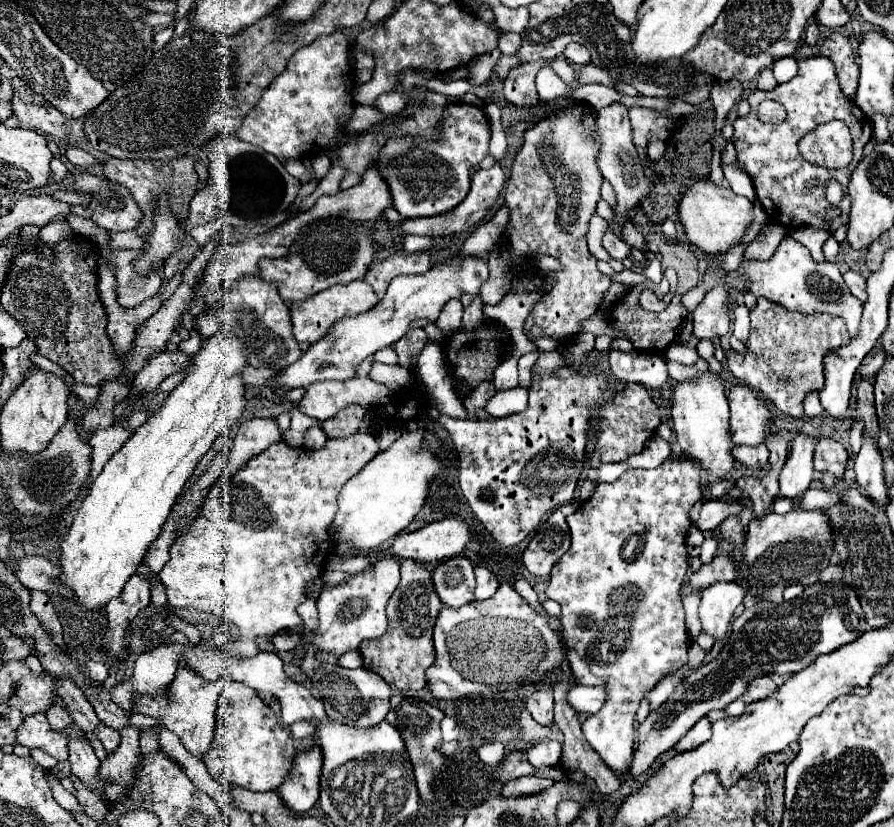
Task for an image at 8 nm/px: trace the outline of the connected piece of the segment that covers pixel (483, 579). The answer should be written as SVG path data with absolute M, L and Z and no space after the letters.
M476 567L476 591L474 591L474 601L484 601L490 599L496 589L498 589L498 581L496 577L486 569L486 567Z

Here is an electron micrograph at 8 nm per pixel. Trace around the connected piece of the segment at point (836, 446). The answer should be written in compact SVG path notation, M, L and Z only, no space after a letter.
M820 439L814 449L813 466L816 471L830 469L836 477L844 477L848 463L848 451L834 439Z

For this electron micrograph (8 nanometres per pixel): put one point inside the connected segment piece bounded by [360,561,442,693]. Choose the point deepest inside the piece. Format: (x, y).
(401, 656)

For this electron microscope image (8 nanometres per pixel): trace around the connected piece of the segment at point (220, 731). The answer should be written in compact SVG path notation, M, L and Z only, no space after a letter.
M232 681L218 699L214 741L202 761L208 773L222 785L234 783L250 791L274 791L288 775L296 753L308 751L312 745L312 735L294 739L254 689L244 687L240 681Z

